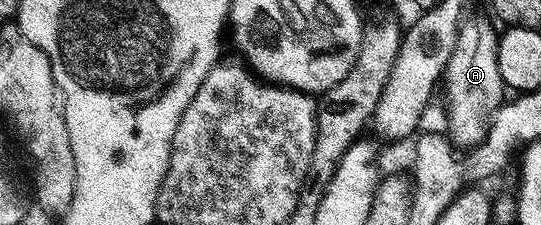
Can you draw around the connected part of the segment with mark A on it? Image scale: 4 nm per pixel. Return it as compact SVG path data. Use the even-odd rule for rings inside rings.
M467 18L461 24L454 53L445 71L444 89L448 91L448 117L452 120L446 133L452 145L464 151L475 150L487 139L492 119L506 101L504 93L508 88L498 64L499 38L499 32L496 33L486 18Z

